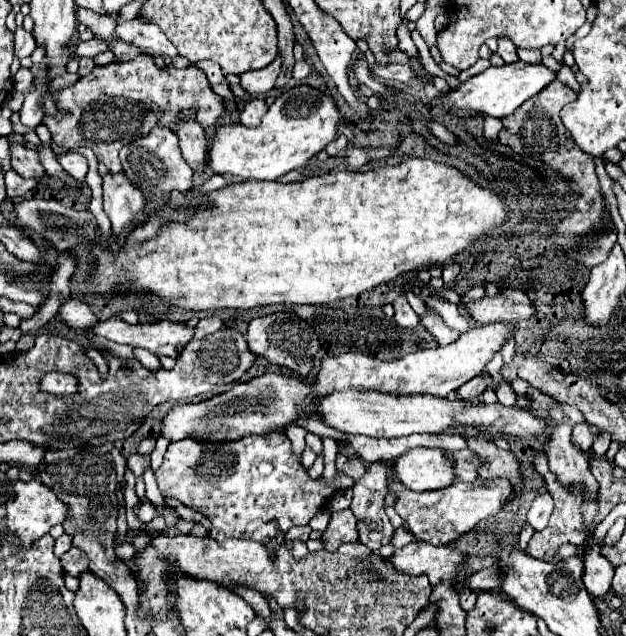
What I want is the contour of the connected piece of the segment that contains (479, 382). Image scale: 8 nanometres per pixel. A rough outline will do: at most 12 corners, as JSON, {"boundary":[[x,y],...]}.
{"boundary":[[476,376],[458,388],[458,396],[474,400],[488,386],[496,390],[492,376]]}

